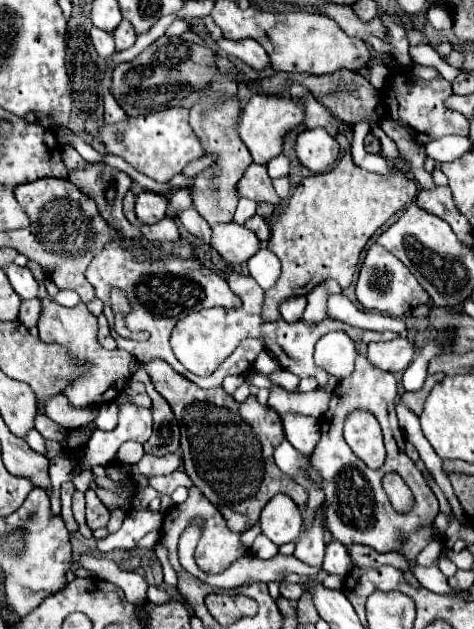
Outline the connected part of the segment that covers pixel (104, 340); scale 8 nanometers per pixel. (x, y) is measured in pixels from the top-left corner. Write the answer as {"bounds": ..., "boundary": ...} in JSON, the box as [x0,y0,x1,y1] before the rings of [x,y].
{"bounds":[98,315,116,349],"boundary":[[[104,315],[98,317],[98,325],[100,325],[100,331],[98,331],[98,343],[106,349],[114,349],[116,347],[116,341],[110,337],[110,327],[108,327],[108,321]]]}

